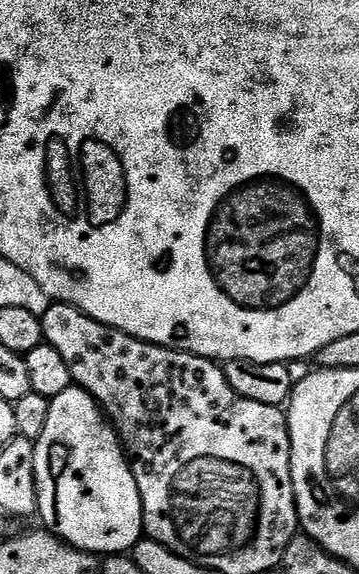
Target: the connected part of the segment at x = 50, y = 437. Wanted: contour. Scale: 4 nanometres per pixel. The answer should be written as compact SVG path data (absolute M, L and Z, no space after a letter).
M73 385L50 401L50 416L42 436L36 441L36 509L38 518L51 533L70 546L93 556L124 556L134 549L144 534L144 513L134 472L124 455L120 438L100 406L86 391Z

